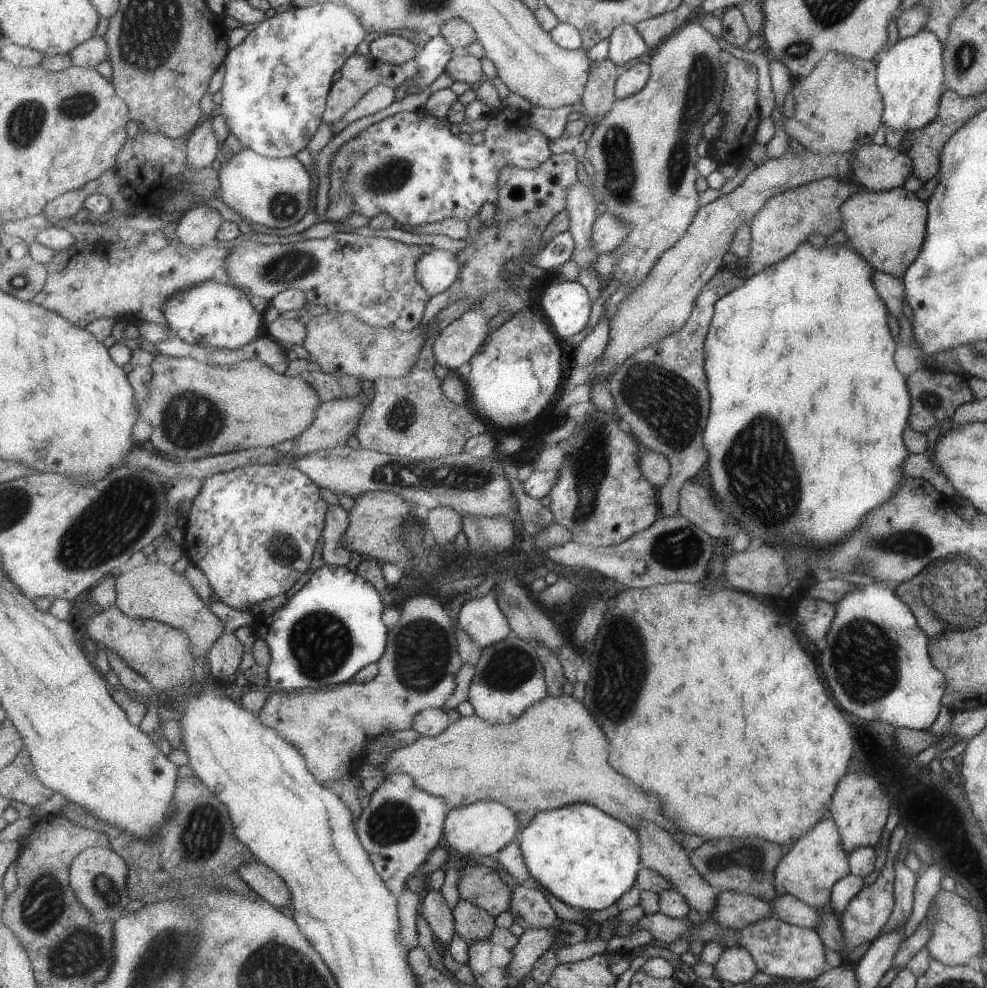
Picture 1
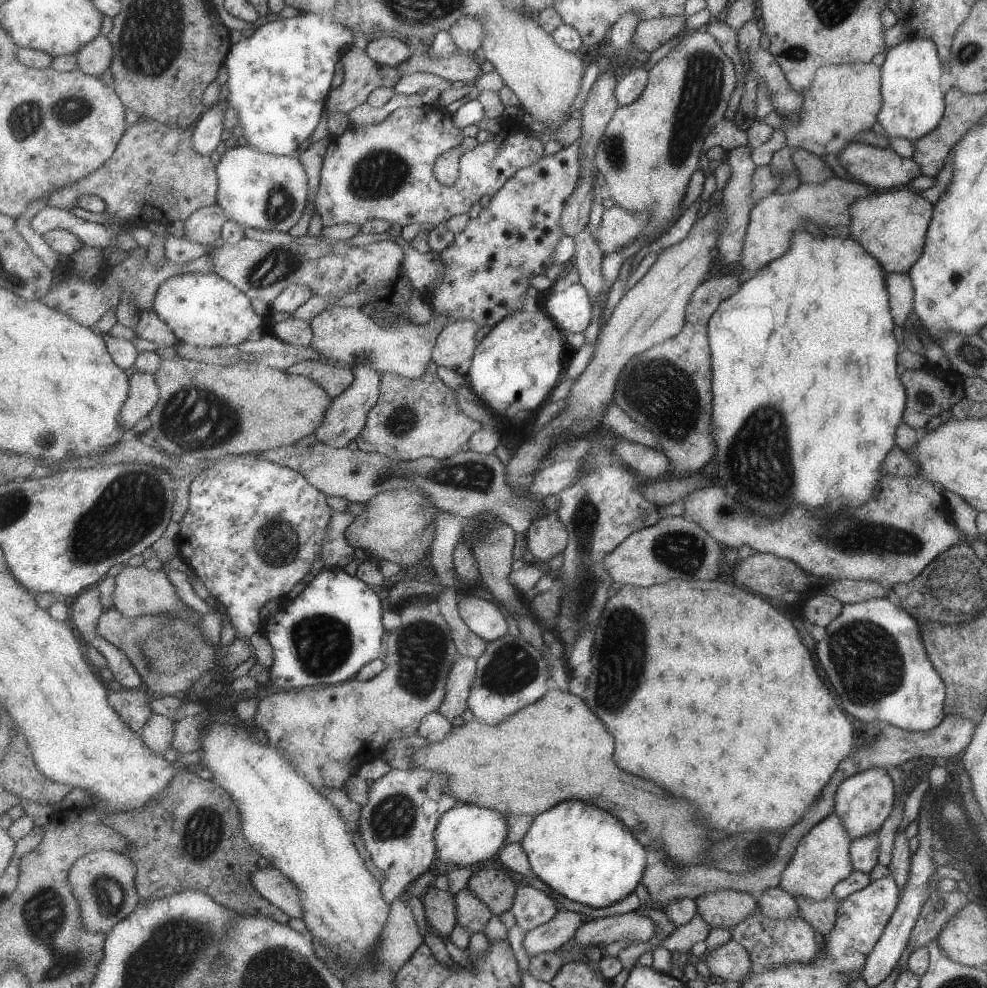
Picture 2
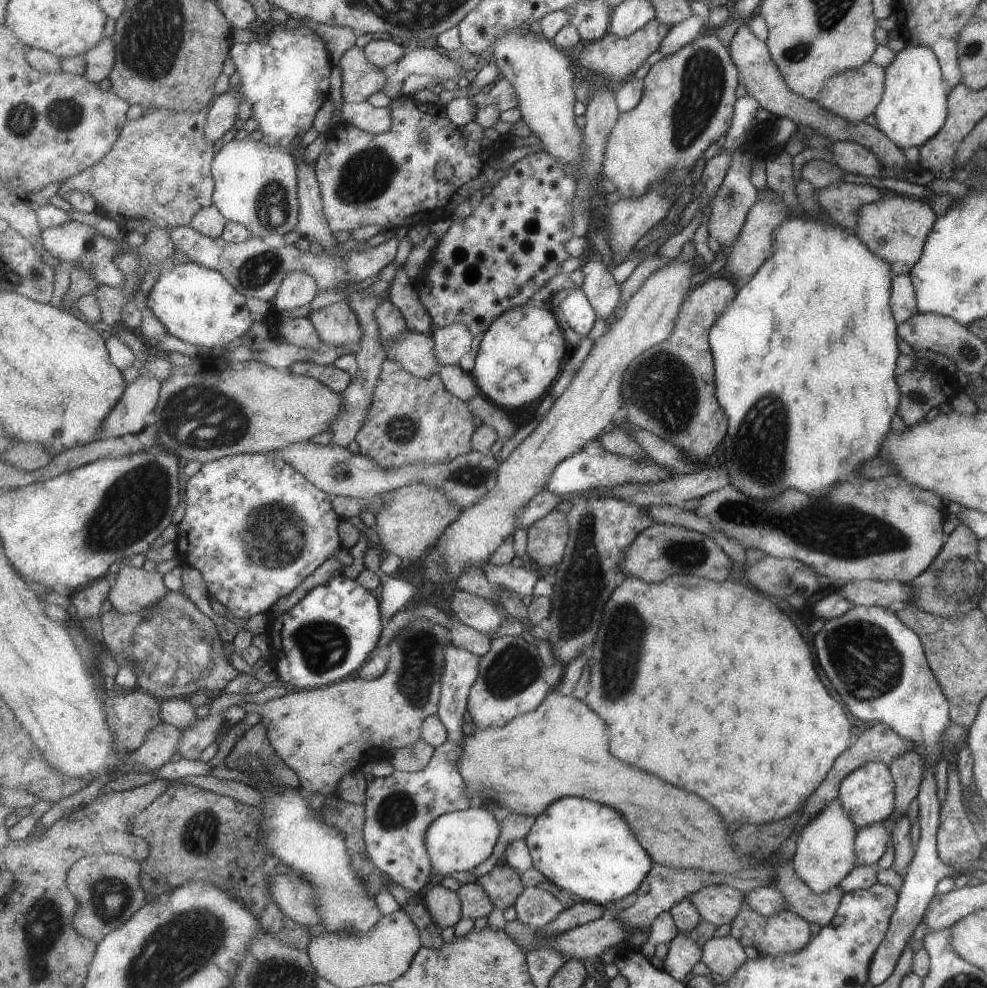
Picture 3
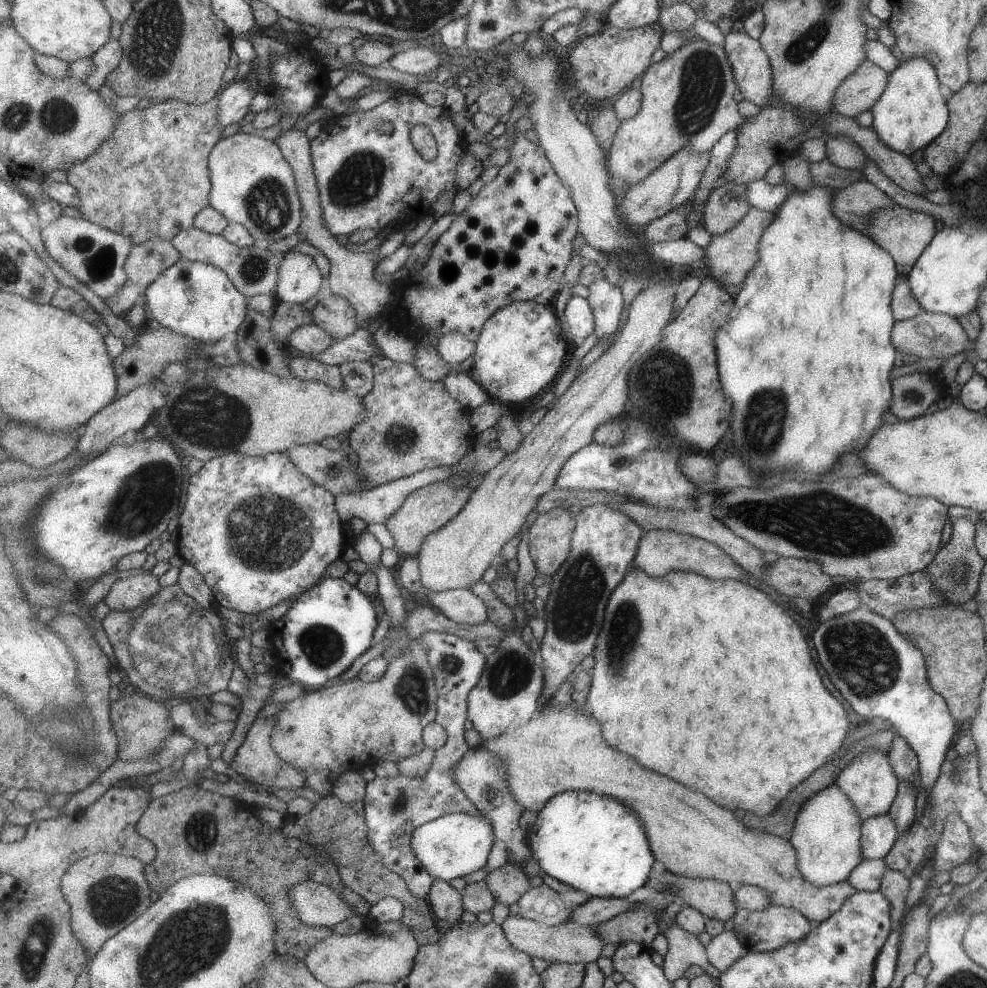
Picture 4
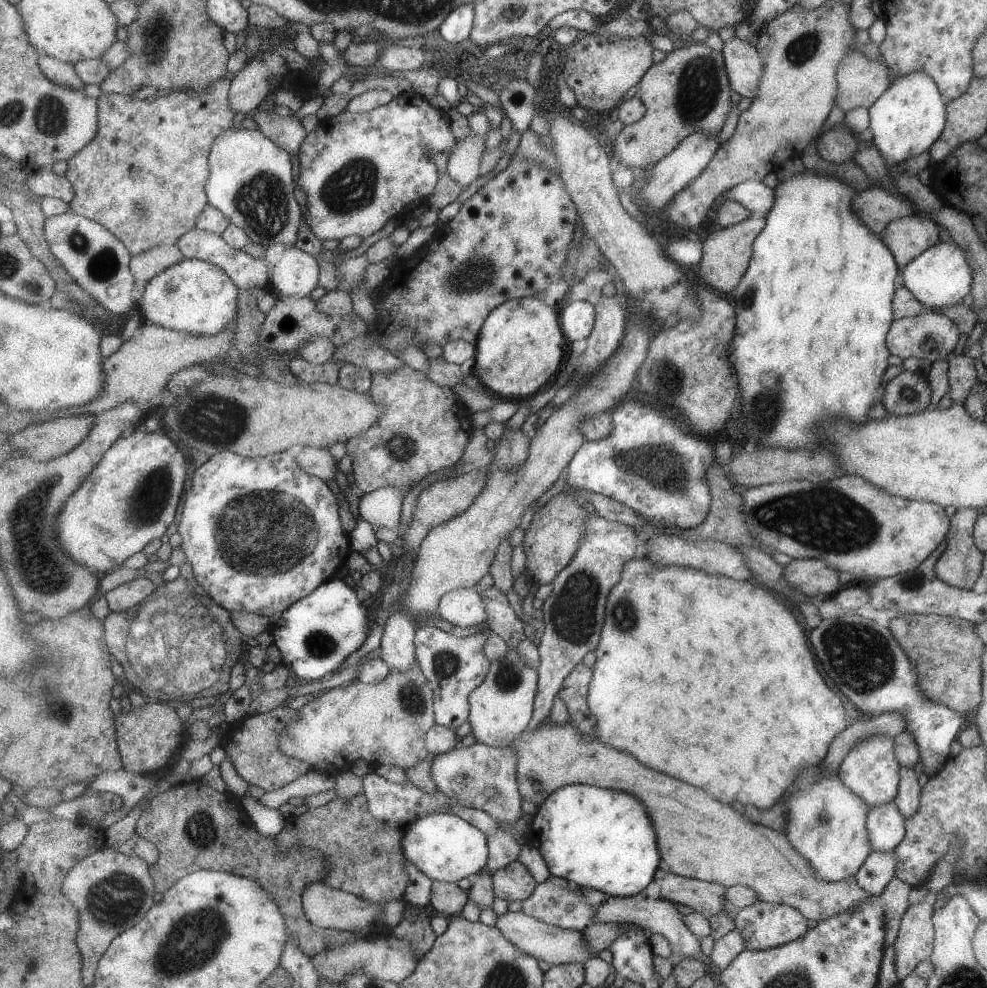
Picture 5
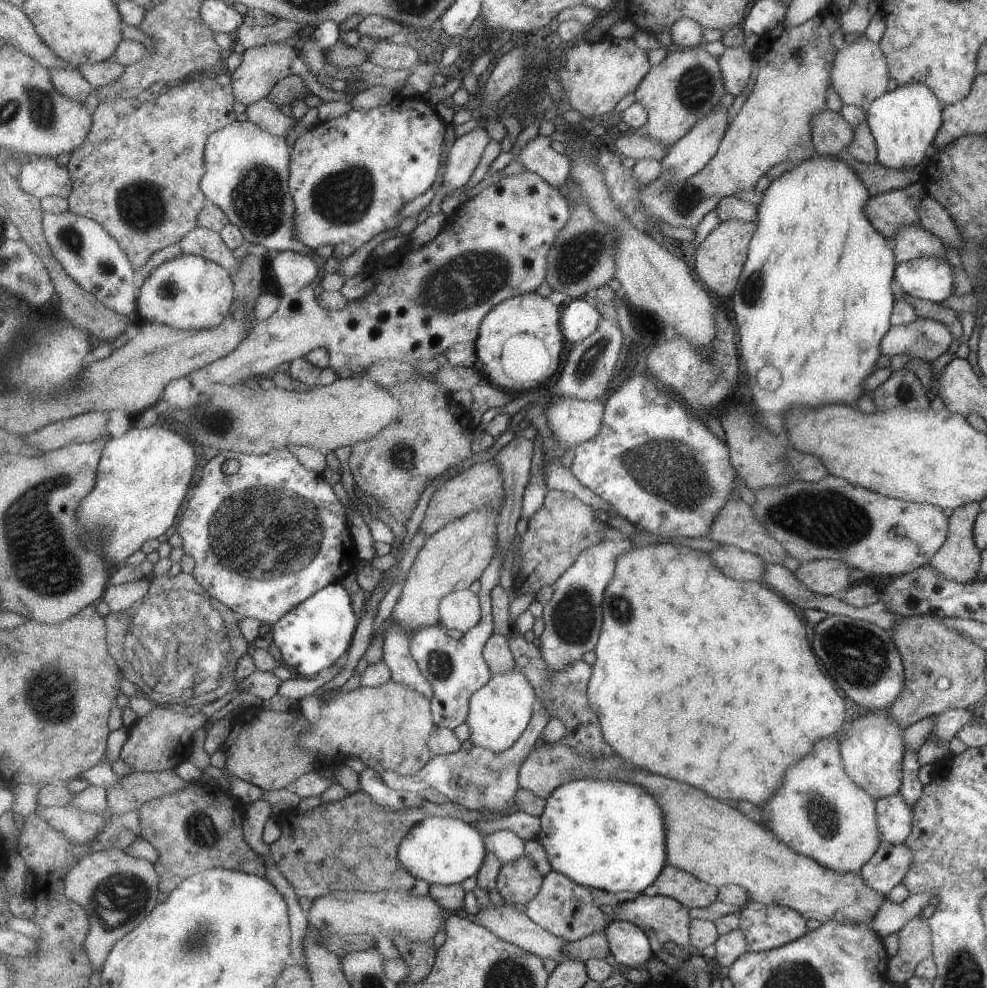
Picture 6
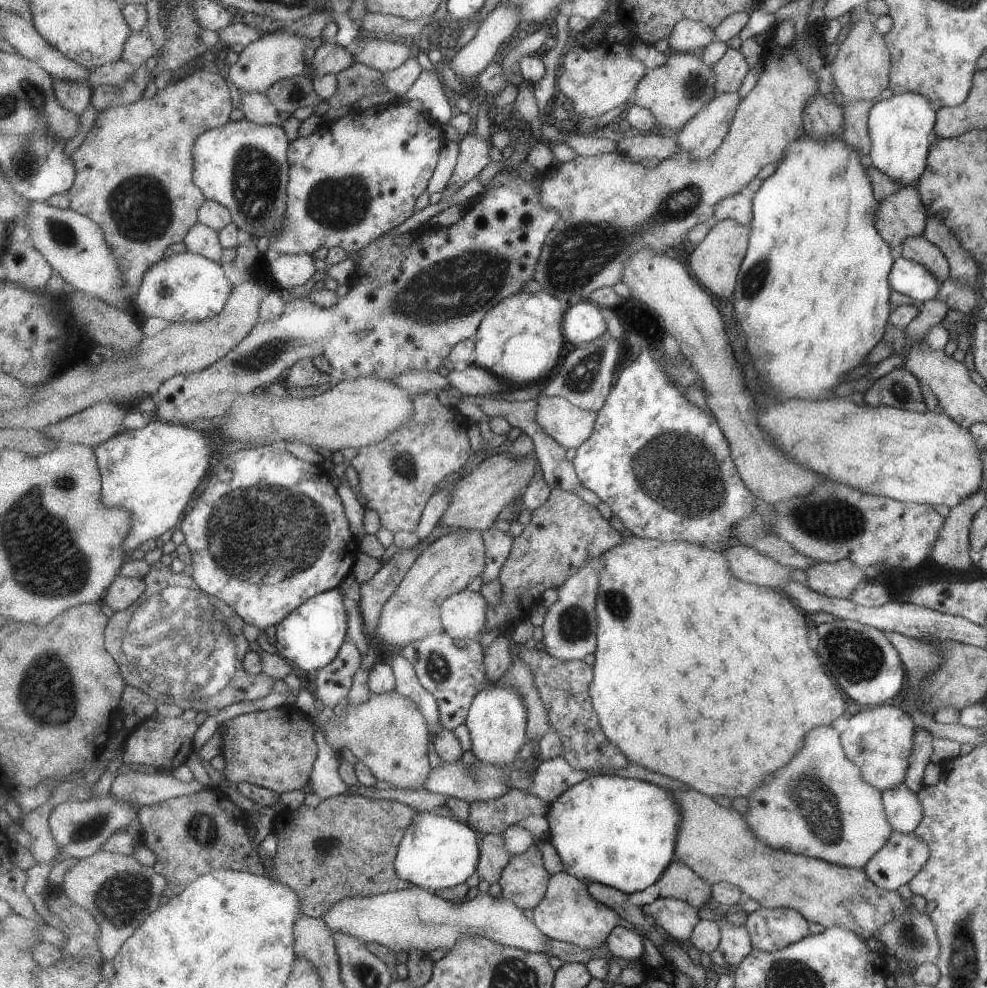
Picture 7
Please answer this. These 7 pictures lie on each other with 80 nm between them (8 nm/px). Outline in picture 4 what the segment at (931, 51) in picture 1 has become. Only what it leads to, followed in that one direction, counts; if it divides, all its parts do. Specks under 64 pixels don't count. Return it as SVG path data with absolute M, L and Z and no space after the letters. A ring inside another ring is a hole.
M913 57L899 63L888 74L884 94L870 108L870 126L885 147L908 157L915 151L923 150L944 131L948 122L948 108L945 108L945 100L939 94L939 83L935 66L925 57Z

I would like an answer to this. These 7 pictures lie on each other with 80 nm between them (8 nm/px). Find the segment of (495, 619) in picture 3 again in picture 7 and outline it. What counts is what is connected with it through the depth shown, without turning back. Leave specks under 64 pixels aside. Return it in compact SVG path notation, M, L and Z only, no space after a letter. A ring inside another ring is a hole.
M462 590L451 595L442 606L444 630L453 639L473 640L486 626L488 600L480 591Z

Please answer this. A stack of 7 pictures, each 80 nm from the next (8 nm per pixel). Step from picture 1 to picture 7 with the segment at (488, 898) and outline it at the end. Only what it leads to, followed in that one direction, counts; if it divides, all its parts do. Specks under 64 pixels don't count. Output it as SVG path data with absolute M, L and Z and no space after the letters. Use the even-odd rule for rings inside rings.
M533 843L529 850L515 855L502 872L502 896L521 910L534 910L544 900L552 876L543 864L541 848Z

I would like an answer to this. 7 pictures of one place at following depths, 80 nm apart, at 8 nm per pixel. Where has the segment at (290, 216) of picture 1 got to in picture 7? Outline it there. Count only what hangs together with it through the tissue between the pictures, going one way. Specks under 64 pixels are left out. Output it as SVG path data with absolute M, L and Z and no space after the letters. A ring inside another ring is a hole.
M243 118L240 120L229 120L227 124L220 127L204 132L197 138L196 145L194 146L194 159L195 159L195 184L203 190L207 199L216 200L221 204L230 208L233 213L234 223L243 231L250 235L257 236L261 245L268 244L272 239L272 234L280 227L280 222L284 219L284 214L288 203L288 182L290 179L290 164L288 159L288 150L291 146L289 138L287 138L286 129L283 130L279 125L260 125L253 122L251 119Z

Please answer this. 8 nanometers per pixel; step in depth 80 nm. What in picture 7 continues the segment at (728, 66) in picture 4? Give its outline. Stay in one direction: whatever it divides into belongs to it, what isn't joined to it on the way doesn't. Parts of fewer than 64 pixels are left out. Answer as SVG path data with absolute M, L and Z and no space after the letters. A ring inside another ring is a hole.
M674 52L663 66L650 69L637 85L632 104L653 111L657 132L679 134L687 122L717 94L712 66L703 64L700 54Z

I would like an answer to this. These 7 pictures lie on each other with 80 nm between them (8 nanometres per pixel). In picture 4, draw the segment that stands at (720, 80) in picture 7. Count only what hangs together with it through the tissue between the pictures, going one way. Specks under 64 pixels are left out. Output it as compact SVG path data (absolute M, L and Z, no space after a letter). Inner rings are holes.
M730 31L725 37L723 49L728 54L728 60L732 64L734 77L737 80L737 90L741 92L744 99L751 103L763 106L771 106L771 64L761 48L758 40L753 40L745 32Z

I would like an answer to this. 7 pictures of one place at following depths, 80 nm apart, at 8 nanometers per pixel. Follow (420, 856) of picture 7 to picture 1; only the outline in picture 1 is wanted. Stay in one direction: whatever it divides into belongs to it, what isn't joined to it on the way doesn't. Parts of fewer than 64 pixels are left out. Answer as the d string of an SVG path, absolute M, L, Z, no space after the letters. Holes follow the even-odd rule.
M477 801L470 805L461 805L451 809L446 816L442 847L451 857L476 858L476 856L493 856L509 844L520 830L517 812L511 807L495 801Z

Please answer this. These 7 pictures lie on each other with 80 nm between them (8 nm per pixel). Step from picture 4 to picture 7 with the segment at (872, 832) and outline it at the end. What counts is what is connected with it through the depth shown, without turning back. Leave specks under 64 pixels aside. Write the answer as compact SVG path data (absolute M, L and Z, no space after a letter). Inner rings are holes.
M905 782L897 784L896 787L884 790L882 805L885 808L886 819L889 820L892 832L911 833L922 819L922 808L918 796L907 788Z

